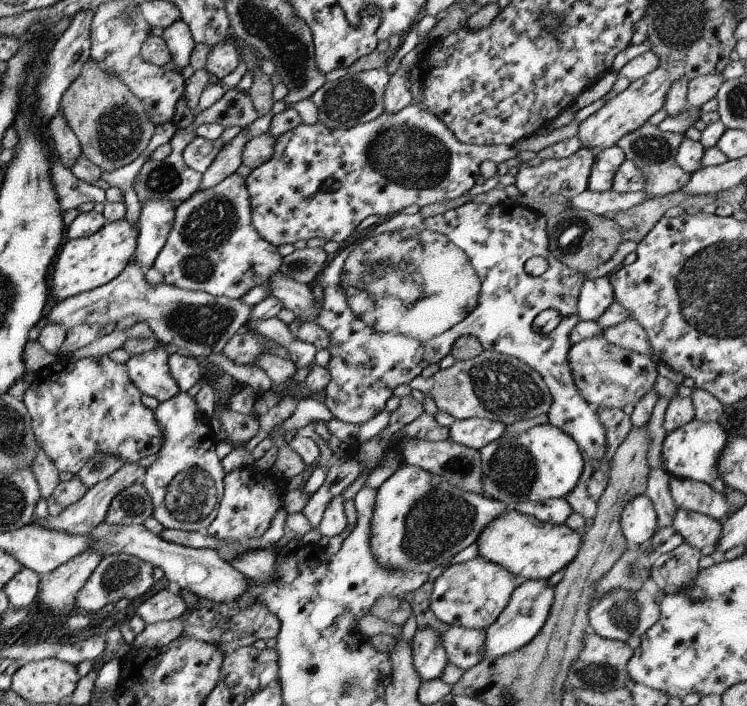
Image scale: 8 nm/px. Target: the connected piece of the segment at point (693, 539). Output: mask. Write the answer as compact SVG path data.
M677 509L672 517L672 528L687 545L701 555L714 556L721 525L702 513Z

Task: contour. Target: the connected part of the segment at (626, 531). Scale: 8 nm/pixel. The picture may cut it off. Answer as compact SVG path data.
M637 495L630 499L620 511L621 535L627 547L647 543L655 532L656 513L650 499Z

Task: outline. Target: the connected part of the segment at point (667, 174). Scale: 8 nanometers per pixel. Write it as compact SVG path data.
M646 122L631 133L619 138L615 145L623 152L626 160L633 162L640 169L646 181L643 191L651 194L652 197L657 197L678 191L690 178L690 175L684 172L674 160L676 149L682 138L683 135L661 131L658 126Z

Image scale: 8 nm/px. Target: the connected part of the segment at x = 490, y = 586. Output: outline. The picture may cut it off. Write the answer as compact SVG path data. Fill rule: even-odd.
M479 556L461 564L449 564L433 582L429 610L449 627L486 630L505 609L516 586L521 584L520 578L517 581L516 578L501 566Z

